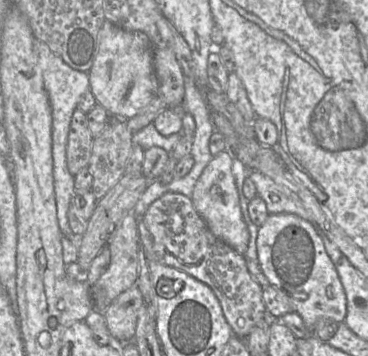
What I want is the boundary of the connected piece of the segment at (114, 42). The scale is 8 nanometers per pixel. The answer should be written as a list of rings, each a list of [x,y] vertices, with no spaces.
[[[108,20],[99,31],[98,52],[87,73],[97,104],[113,117],[131,119],[158,97],[159,82],[150,39],[143,32],[126,30]]]

